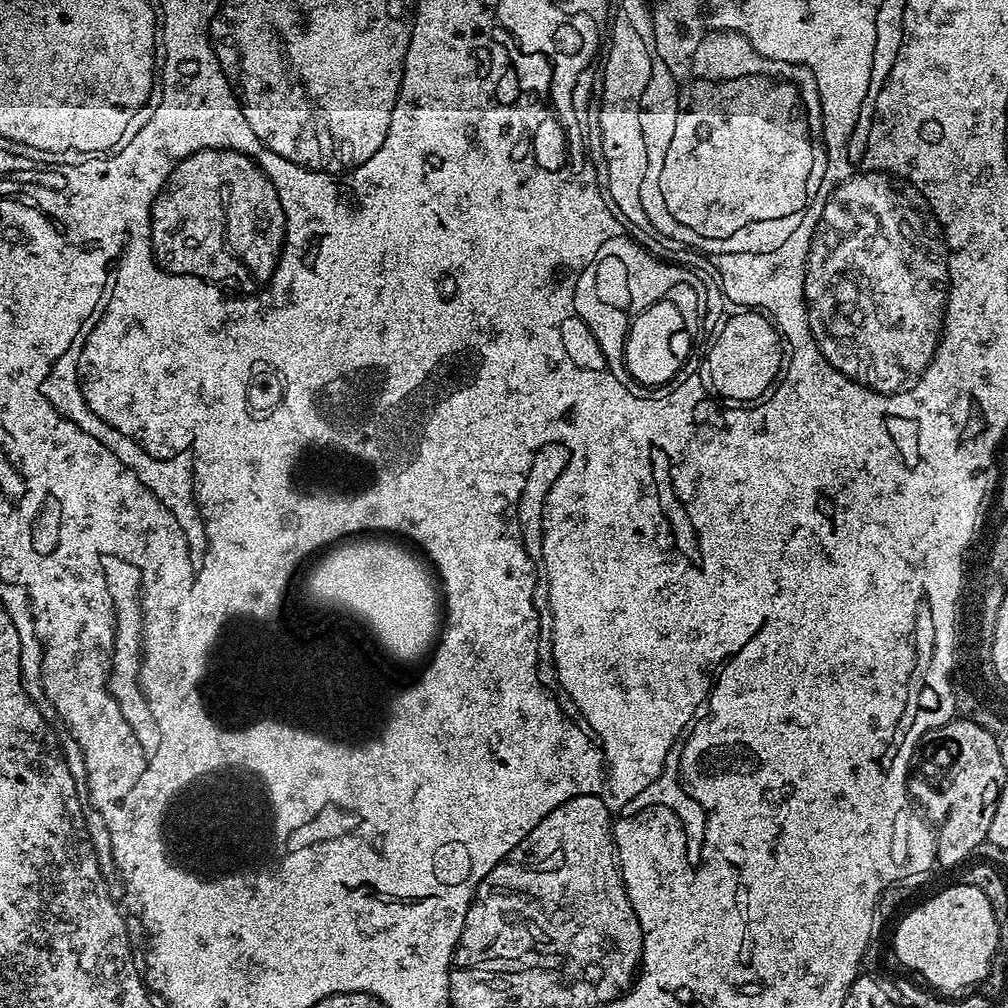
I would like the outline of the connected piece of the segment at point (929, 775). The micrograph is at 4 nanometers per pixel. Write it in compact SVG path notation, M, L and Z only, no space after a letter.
M953 719L925 732L918 745L918 759L908 774L908 795L919 805L923 815L935 825L939 867L952 868L955 864L962 863L980 843L983 845L987 841L994 806L998 806L998 794L1004 783L1006 773L1002 770L1000 741L982 726L965 719Z

